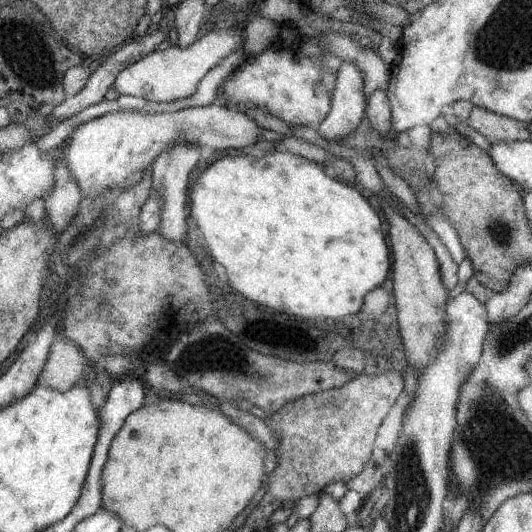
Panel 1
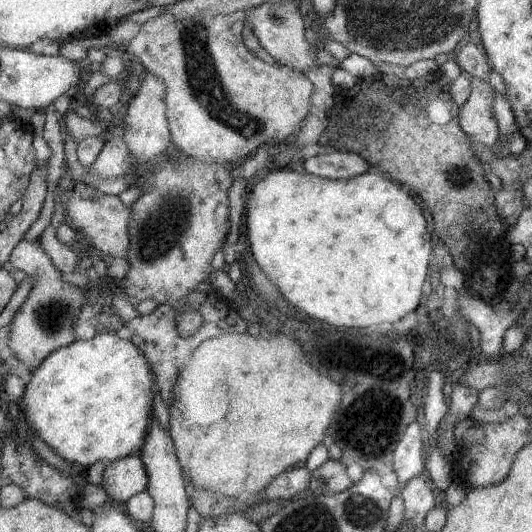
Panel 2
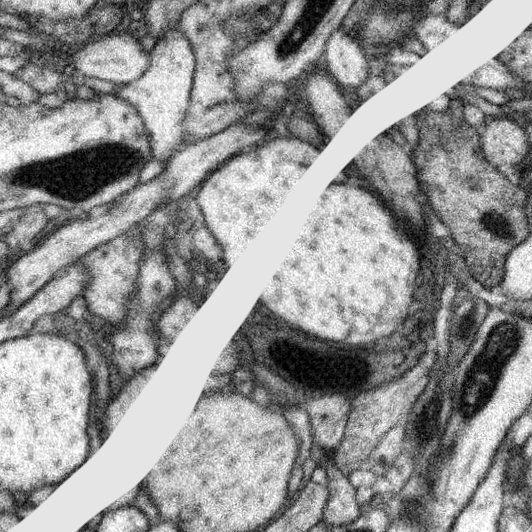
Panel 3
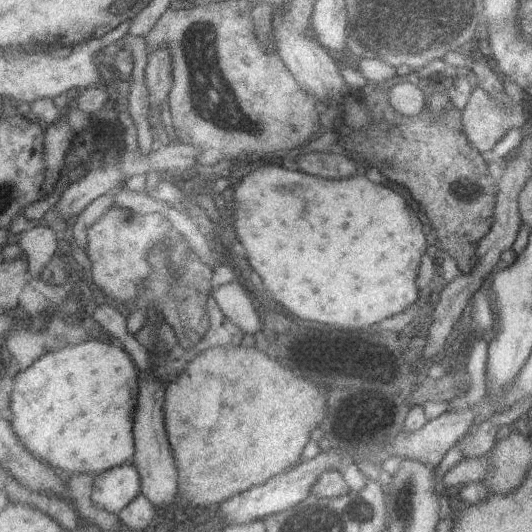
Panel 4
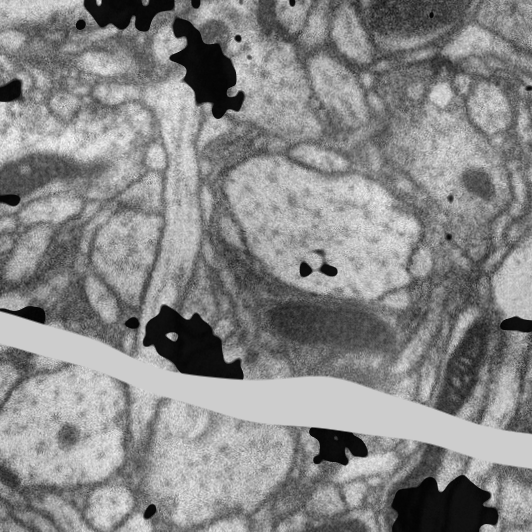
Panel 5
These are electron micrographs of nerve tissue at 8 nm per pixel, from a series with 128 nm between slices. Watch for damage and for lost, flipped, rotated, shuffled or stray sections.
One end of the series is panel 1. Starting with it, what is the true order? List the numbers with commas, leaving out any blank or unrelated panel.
1, 3, 5, 4, 2

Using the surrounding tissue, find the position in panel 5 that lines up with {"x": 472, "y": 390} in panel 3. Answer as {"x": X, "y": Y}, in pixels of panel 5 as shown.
{"x": 466, "y": 370}

